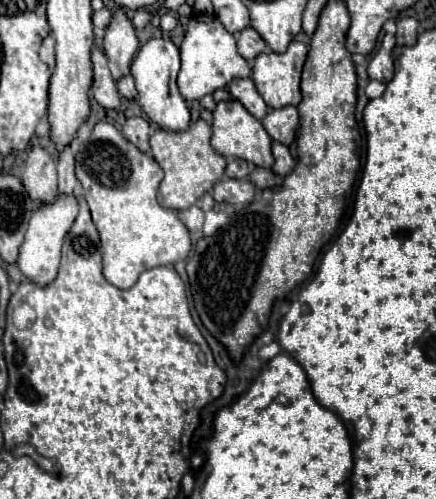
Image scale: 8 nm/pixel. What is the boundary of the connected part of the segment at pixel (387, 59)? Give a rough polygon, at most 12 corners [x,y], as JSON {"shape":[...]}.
{"shape":[[386,34],[368,66],[372,80],[390,82],[394,76],[394,34]]}

